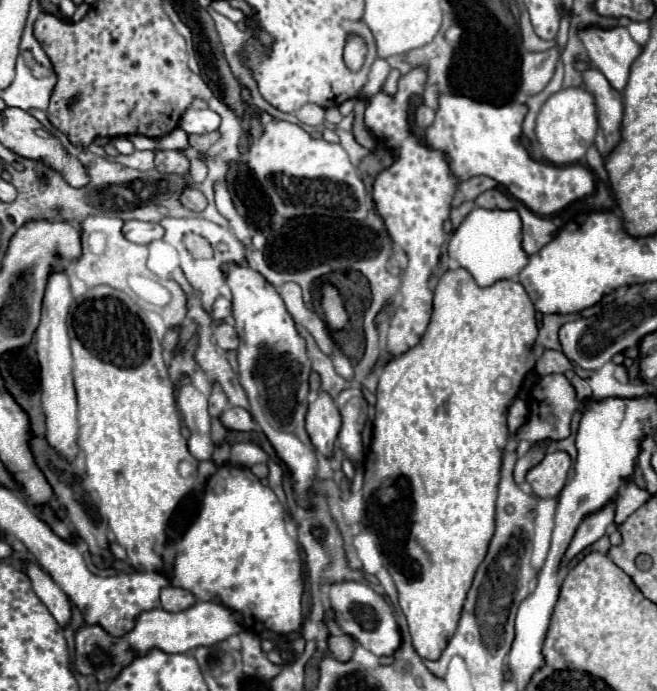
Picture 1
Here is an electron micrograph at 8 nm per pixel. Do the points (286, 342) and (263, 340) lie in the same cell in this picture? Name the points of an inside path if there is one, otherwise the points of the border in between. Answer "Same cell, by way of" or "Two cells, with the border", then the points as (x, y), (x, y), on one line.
Same cell, by way of (281, 346)

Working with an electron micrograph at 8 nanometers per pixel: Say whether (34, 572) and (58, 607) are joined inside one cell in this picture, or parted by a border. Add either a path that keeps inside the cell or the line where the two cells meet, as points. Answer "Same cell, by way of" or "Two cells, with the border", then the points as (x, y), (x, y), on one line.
Same cell, by way of (60, 605)

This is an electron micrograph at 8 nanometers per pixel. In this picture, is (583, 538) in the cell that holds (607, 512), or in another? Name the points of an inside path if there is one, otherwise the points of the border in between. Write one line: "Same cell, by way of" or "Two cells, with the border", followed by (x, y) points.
Same cell, by way of (587, 537)

